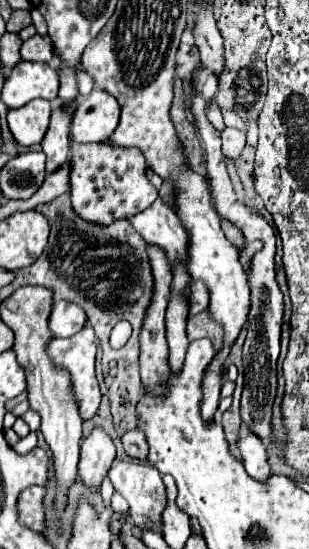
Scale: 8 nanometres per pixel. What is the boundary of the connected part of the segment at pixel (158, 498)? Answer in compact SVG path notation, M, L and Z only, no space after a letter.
M116 461L116 465L110 469L110 481L114 489L128 501L130 505L130 517L138 527L146 527L154 533L162 533L162 513L168 505L166 499L166 487L162 483L160 473L150 467L150 465L138 465L138 463L128 463L128 461Z

